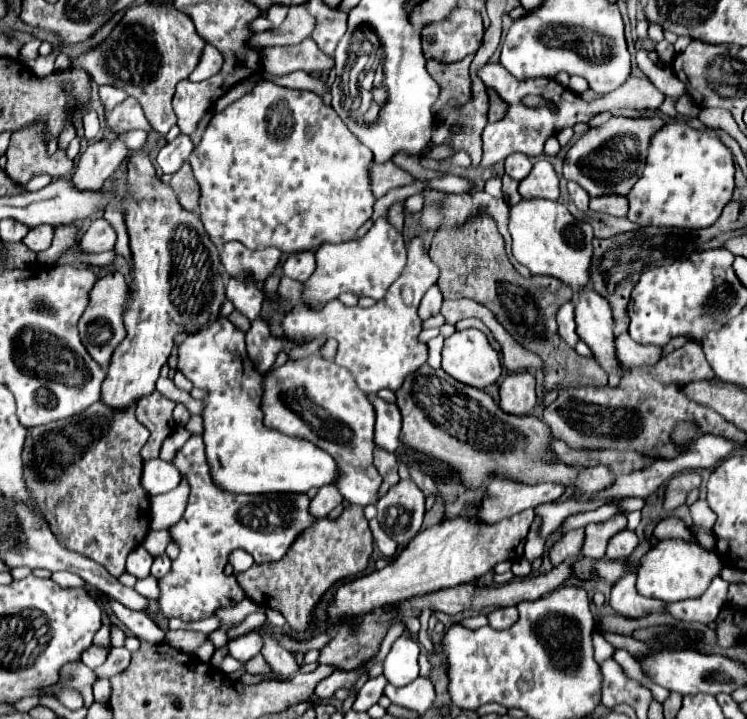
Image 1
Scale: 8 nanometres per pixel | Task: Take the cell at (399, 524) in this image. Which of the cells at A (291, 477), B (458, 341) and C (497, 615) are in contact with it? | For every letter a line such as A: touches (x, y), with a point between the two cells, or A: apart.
A: apart
B: apart
C: apart

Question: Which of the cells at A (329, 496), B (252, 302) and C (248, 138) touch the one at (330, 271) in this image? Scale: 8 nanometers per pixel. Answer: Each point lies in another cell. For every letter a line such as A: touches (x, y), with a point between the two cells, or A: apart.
A: apart
B: apart
C: touches (333, 243)

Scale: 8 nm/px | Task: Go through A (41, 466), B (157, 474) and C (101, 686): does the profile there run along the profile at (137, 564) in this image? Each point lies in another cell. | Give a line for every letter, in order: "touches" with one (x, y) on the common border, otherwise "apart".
A: touches (128, 554)
B: apart
C: apart

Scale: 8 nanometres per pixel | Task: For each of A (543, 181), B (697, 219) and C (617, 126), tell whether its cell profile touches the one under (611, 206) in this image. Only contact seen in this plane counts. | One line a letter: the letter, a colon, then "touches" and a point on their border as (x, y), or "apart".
A: apart
B: touches (628, 205)
C: touches (608, 193)

